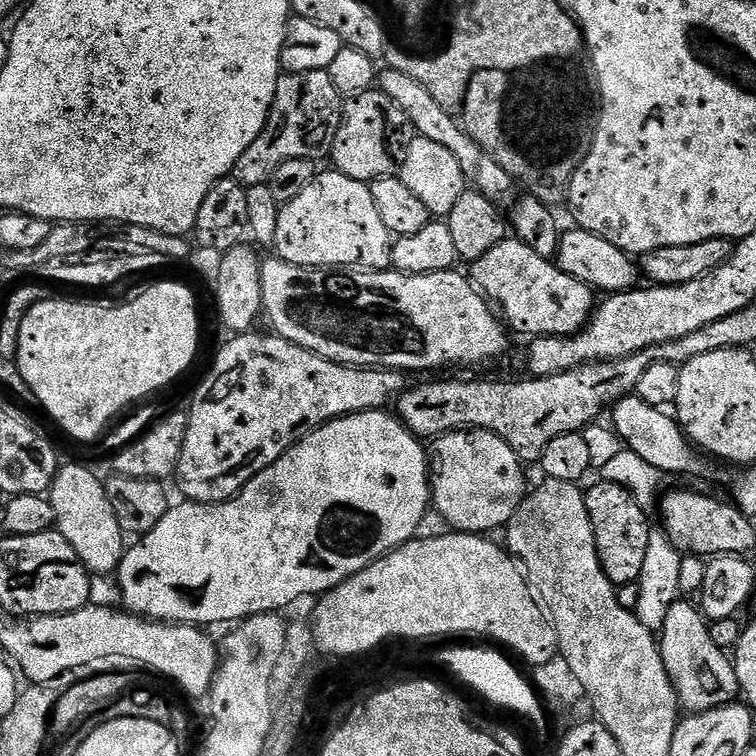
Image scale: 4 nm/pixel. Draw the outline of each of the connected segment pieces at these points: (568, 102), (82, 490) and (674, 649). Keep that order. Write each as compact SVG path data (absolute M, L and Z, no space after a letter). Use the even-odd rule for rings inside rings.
M544 62L539 66L533 66L514 72L482 70L478 74L474 74L474 78L468 83L464 107L462 109L462 123L468 137L474 142L478 142L478 146L483 152L490 158L494 158L494 162L498 162L498 166L502 166L502 170L506 170L506 174L510 174L513 181L515 181L519 187L521 184L521 186L524 187L523 191L525 193L538 197L538 199L543 200L544 203L549 206L557 206L556 204L563 205L565 203L570 182L594 142L594 134L596 133L598 122L600 121L600 97L598 95L598 85L594 79L593 73L589 71L587 67L585 67L586 69L579 68L578 65L572 63L576 62Z
M68 464L65 468L63 465L52 480L52 487L47 493L47 498L54 510L55 531L60 532L62 538L66 538L66 542L70 542L70 546L74 546L74 554L78 554L78 558L83 562L89 573L95 574L97 577L99 577L98 575L108 576L111 572L113 575L119 569L120 560L126 551L126 543L124 544L126 533L118 526L118 518L114 518L110 498L106 498L104 480L101 477L96 477L90 469L83 468L80 464Z
M681 598L674 606L670 606L670 614L666 614L663 632L658 636L658 656L664 659L662 671L670 678L676 696L680 700L681 709L685 713L695 714L721 708L733 703L741 695L738 678L735 677L735 666L729 653L714 644L711 638L709 621L702 615L701 609L695 603L687 604L687 599Z

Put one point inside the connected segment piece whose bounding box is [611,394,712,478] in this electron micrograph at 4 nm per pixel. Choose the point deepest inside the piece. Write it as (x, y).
(653, 434)

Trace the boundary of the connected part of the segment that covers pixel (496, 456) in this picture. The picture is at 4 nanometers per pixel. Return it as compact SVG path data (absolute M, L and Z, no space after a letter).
M477 428L448 432L445 436L435 437L433 448L430 448L430 504L449 529L469 534L485 534L496 526L508 525L514 510L524 500L525 465L498 434L483 432Z

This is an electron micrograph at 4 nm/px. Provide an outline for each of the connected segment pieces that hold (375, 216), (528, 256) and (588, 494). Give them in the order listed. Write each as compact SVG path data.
M329 170L321 171L294 198L294 202L279 209L280 217L276 220L276 252L281 260L303 268L330 268L333 270L388 270L392 268L392 245L394 237L386 230L382 218L374 206L374 194L371 187L363 180L355 180L346 174Z
M506 238L498 242L494 250L471 261L470 268L472 283L495 305L513 333L521 332L527 338L573 336L592 318L594 290L591 286L578 282L578 278L570 278L570 274L556 267L552 260L534 254L534 250L520 240Z
M601 479L585 491L586 510L590 514L590 526L594 526L594 542L602 570L606 578L617 586L639 581L642 565L646 559L646 546L650 546L653 525L648 525L648 516L637 497L614 482Z

